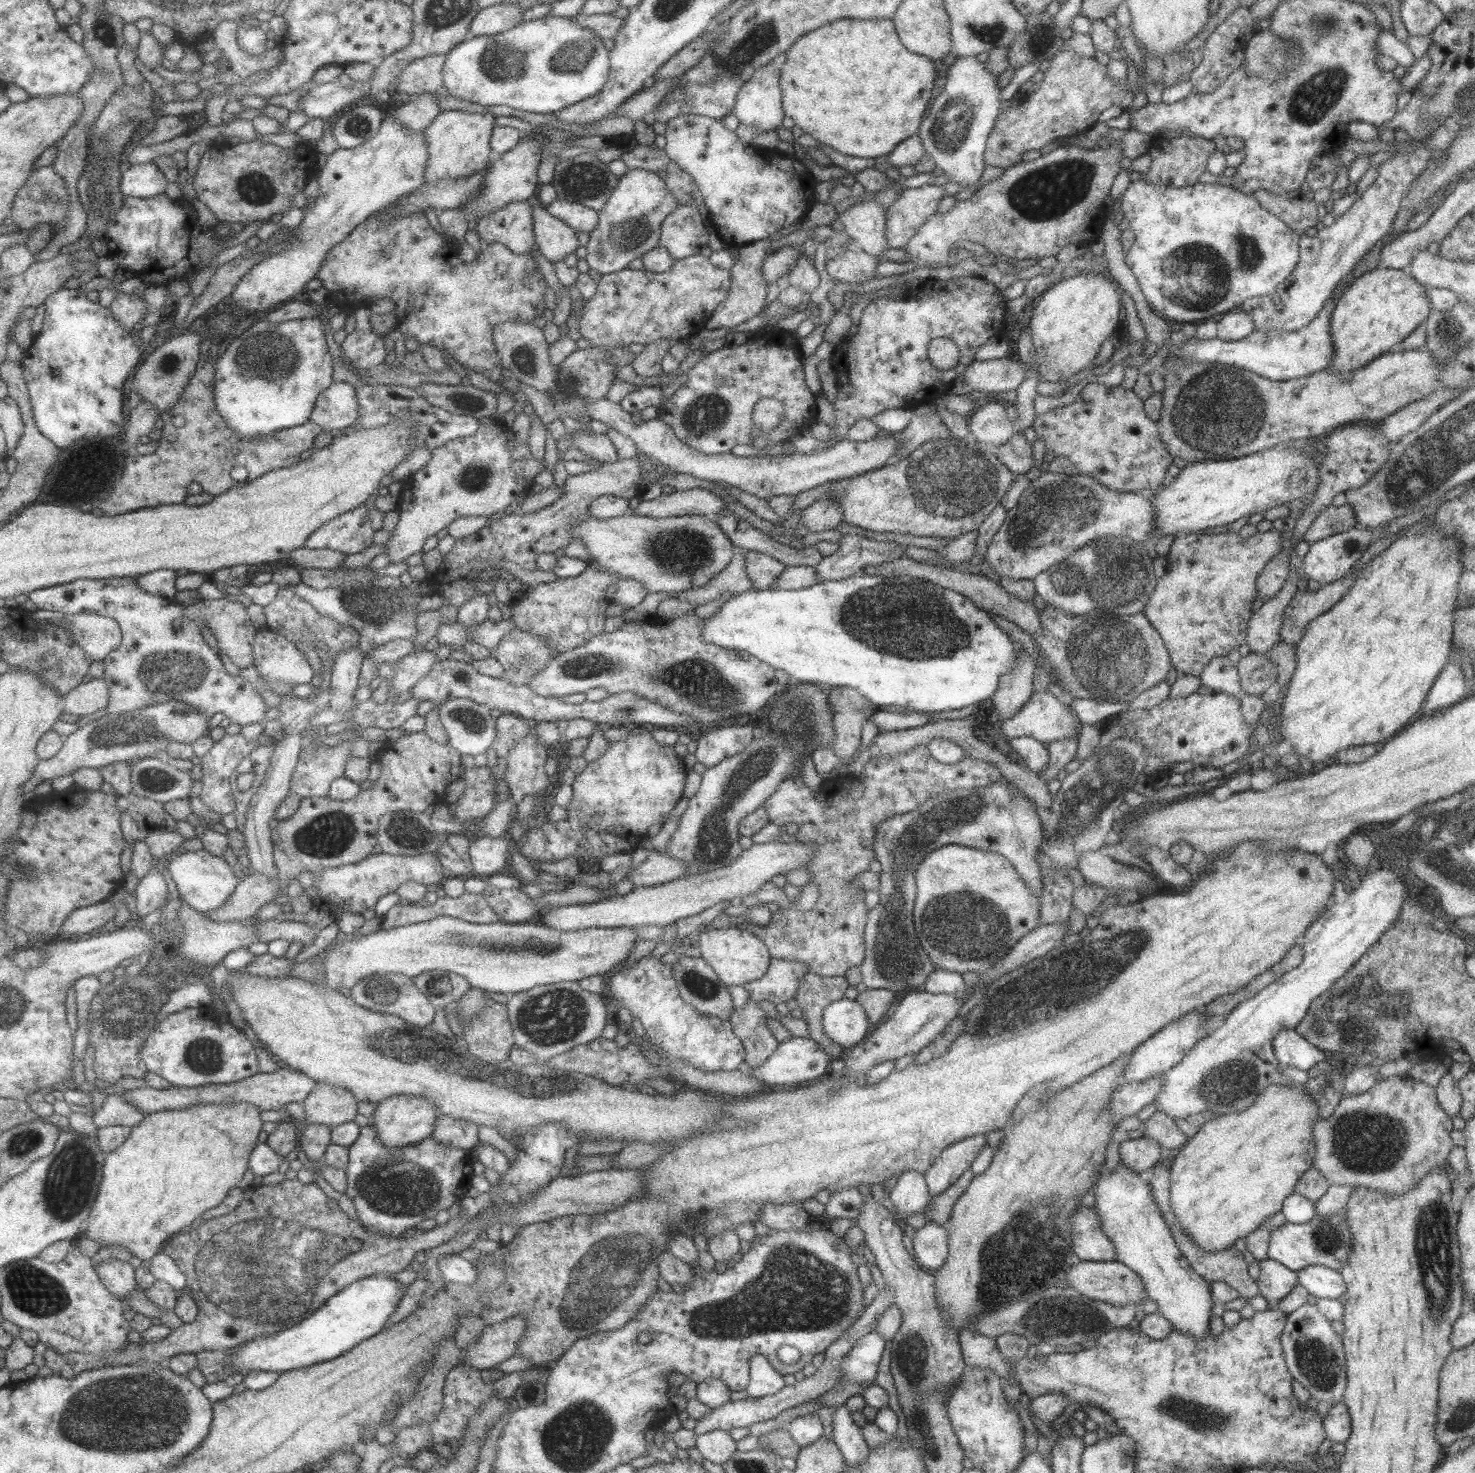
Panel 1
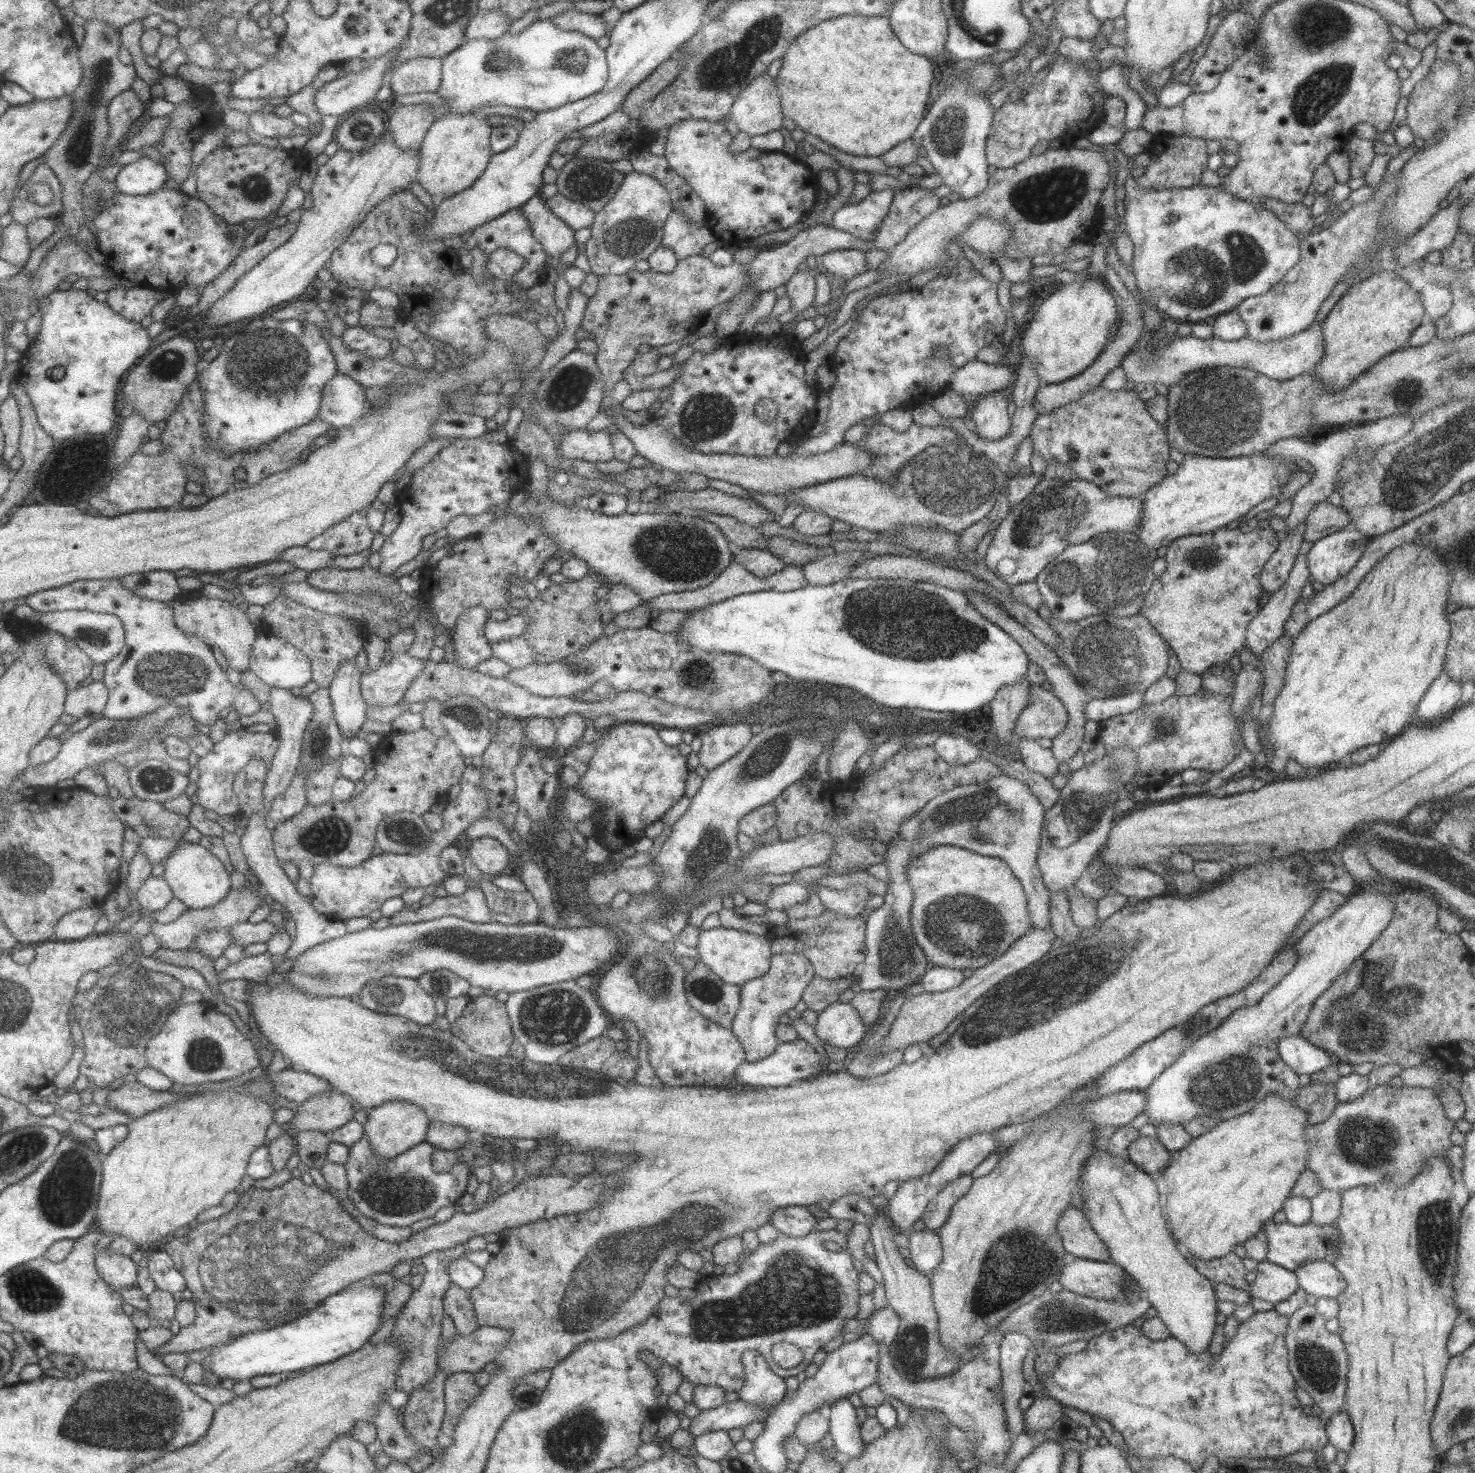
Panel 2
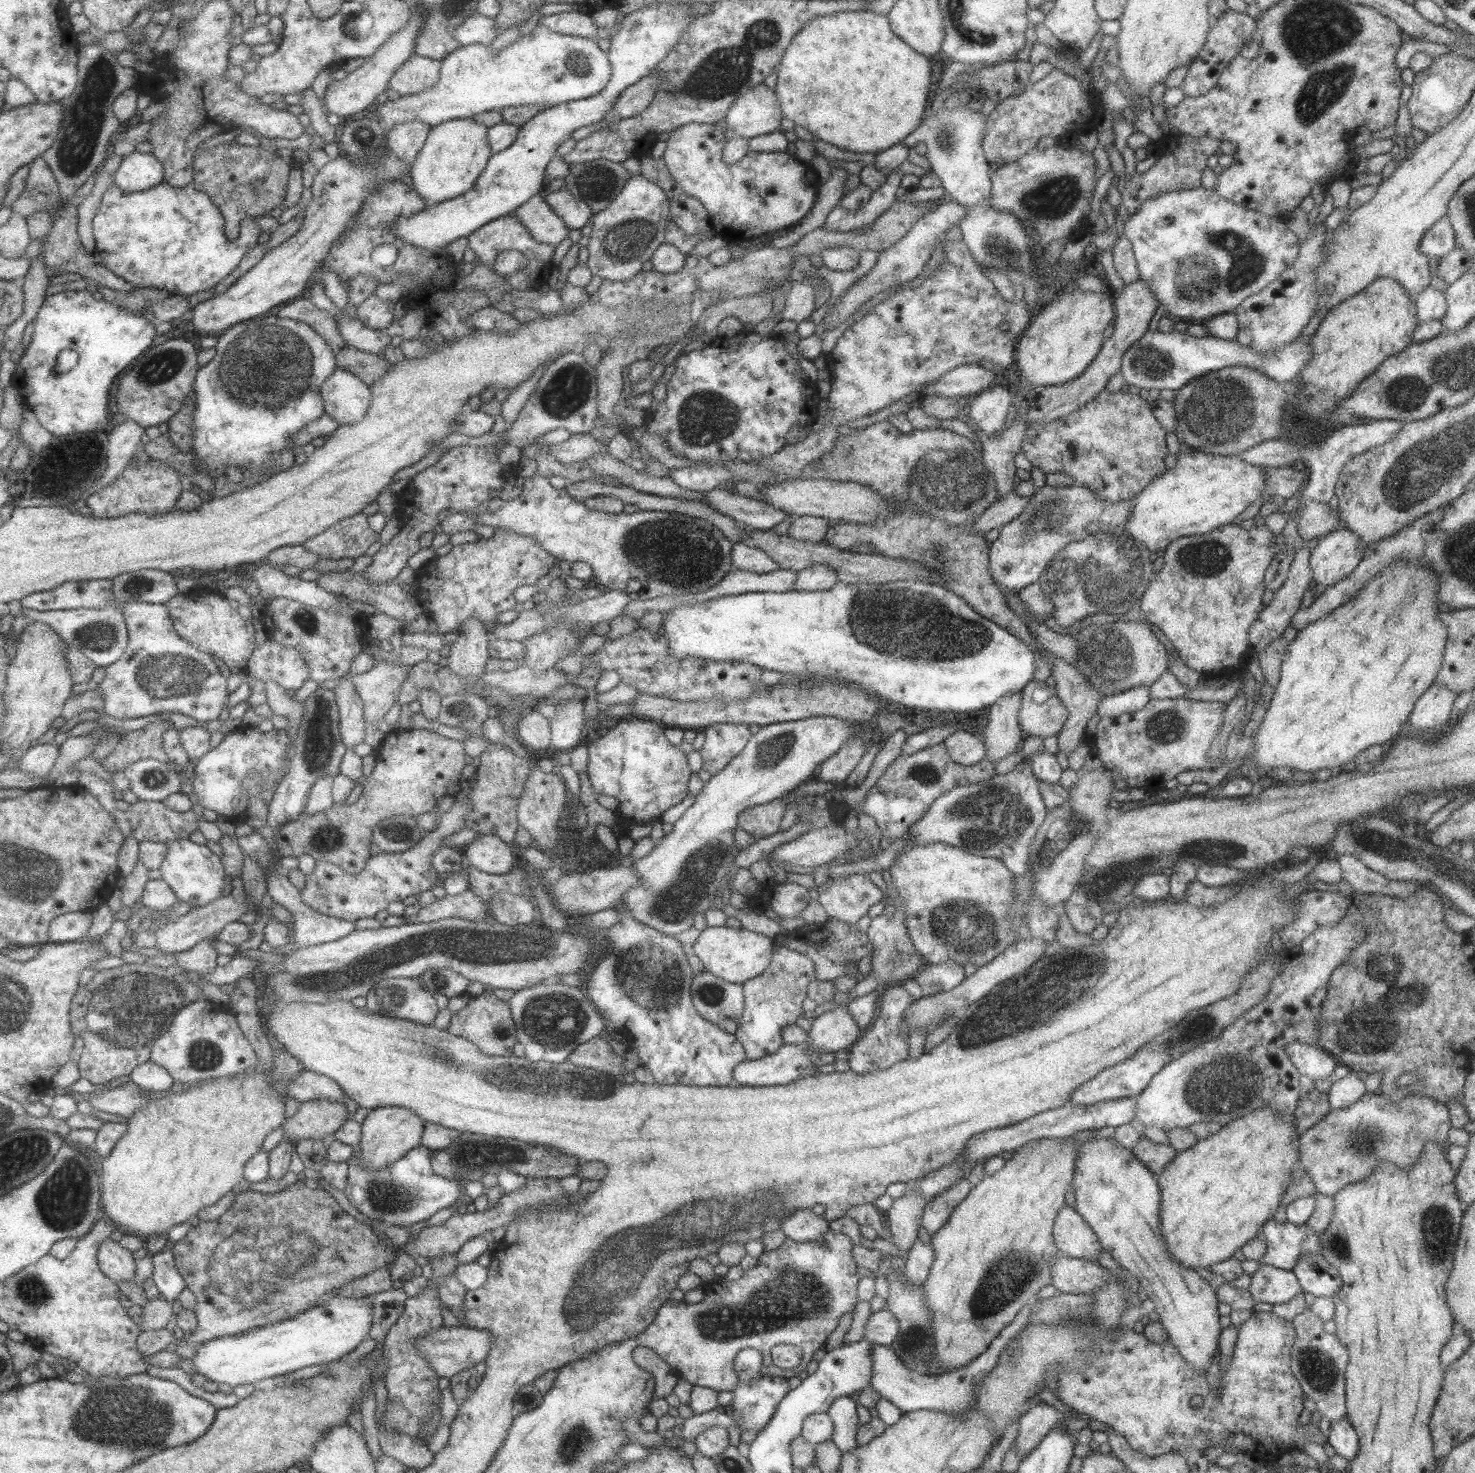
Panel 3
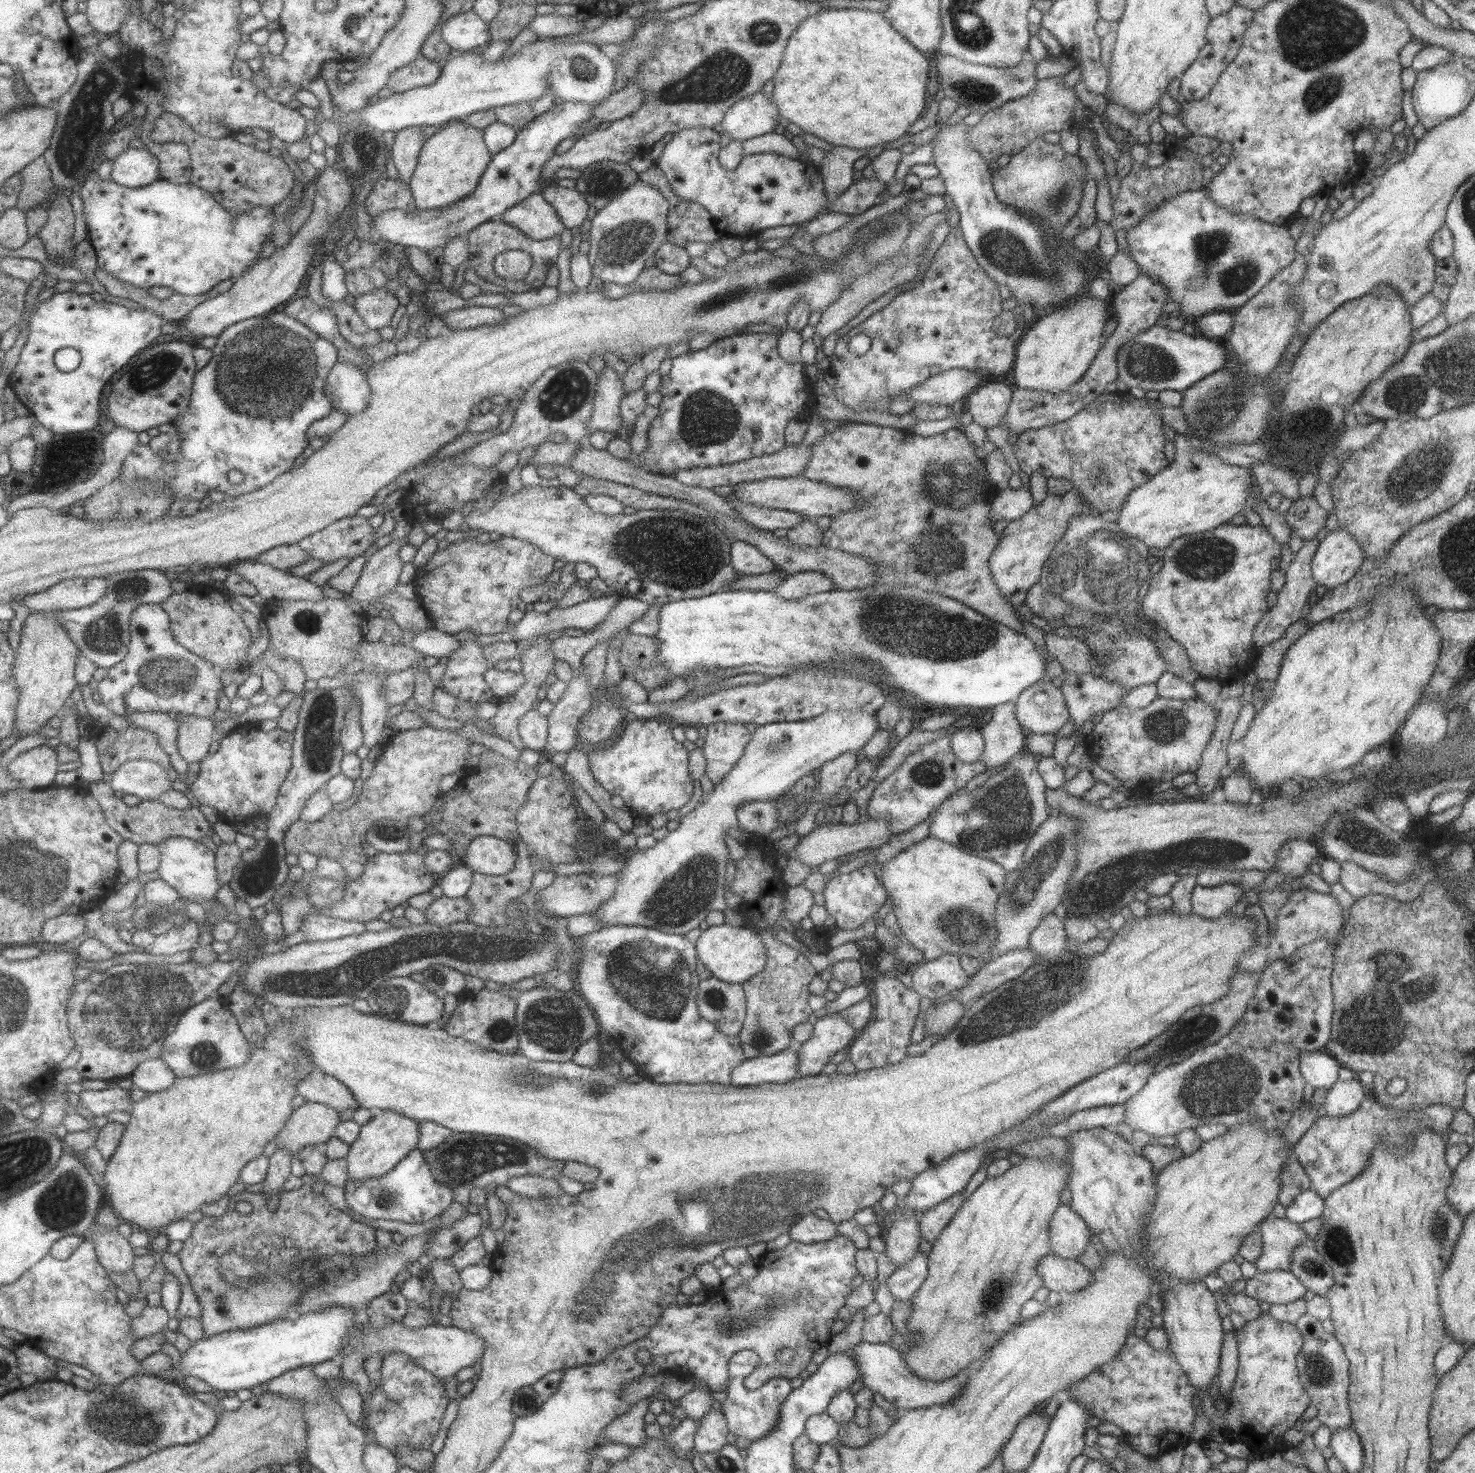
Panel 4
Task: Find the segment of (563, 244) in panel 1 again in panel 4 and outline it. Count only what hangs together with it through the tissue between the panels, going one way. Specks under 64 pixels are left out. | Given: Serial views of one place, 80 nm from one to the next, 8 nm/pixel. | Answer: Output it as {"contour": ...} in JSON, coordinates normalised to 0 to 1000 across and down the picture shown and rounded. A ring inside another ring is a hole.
{"contour":[[[367,130],[359,132],[341,145],[338,149],[351,155],[361,164],[379,162],[382,155]]]}

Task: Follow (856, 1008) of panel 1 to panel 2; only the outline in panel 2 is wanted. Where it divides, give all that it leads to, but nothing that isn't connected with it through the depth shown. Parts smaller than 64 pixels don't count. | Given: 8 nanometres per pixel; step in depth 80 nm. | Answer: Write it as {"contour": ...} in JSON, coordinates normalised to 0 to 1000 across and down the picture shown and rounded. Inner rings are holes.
{"contour":[[[564,680],[553,691],[551,696],[553,704],[567,711],[580,712],[590,700],[576,680]]]}

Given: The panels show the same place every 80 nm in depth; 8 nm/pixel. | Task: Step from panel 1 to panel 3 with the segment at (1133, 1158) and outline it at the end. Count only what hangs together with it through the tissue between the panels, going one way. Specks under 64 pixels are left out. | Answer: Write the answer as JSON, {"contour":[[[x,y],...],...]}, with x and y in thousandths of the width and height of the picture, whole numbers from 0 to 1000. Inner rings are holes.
{"contour":[[[776,771],[767,778],[766,781],[782,798],[785,798],[798,783],[795,778],[781,775]]]}

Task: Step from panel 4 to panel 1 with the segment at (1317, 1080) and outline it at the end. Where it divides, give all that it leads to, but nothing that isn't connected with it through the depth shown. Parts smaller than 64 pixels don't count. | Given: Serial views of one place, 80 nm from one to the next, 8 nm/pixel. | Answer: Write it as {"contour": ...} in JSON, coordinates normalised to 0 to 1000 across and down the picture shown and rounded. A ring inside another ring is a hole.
{"contour":[[[877,699],[866,701],[862,705],[862,710],[867,722],[877,724],[881,726],[887,726],[897,720],[897,714],[892,711]]]}

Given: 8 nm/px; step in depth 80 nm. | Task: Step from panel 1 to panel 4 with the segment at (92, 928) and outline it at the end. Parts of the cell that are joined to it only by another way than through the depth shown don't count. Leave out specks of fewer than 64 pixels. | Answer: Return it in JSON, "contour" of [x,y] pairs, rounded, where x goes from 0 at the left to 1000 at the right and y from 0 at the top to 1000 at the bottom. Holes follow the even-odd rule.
{"contour":[[[42,621],[31,627],[29,639],[34,641],[44,641],[58,633],[60,633],[60,629],[57,621]]]}

